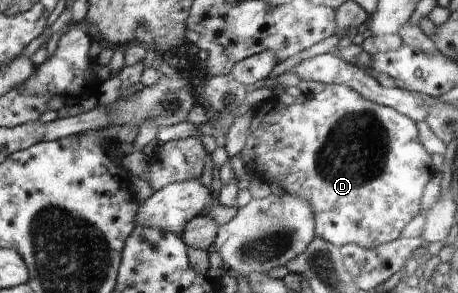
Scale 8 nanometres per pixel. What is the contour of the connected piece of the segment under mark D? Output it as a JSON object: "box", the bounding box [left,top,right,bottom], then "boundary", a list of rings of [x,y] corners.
{"box":[240,84,435,249],"boundary":[[[326,84],[321,93],[308,95],[304,103],[294,102],[292,105],[286,105],[277,100],[276,97],[270,97],[265,102],[258,104],[253,111],[253,119],[247,131],[245,148],[241,150],[240,157],[247,165],[251,175],[262,177],[269,184],[280,185],[289,194],[302,196],[309,200],[309,204],[313,207],[315,213],[315,234],[320,239],[338,247],[344,244],[356,244],[370,249],[402,237],[400,232],[404,229],[404,226],[412,217],[421,212],[420,199],[422,199],[424,187],[429,181],[433,180],[435,174],[431,160],[432,155],[418,140],[418,129],[413,119],[398,113],[394,108],[374,103],[372,100],[358,95],[358,92],[355,92],[352,88],[340,84]]]}

